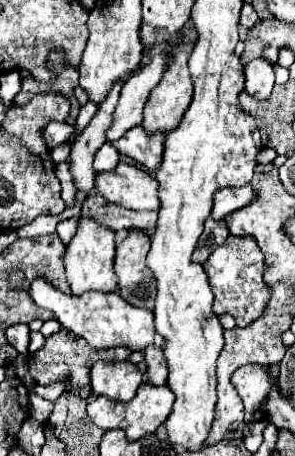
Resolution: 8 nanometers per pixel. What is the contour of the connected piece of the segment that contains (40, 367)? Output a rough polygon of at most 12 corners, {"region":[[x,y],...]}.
{"region":[[62,328],[28,356],[36,384],[70,374],[68,386],[90,384],[96,360],[128,360],[132,352],[90,350]]}

